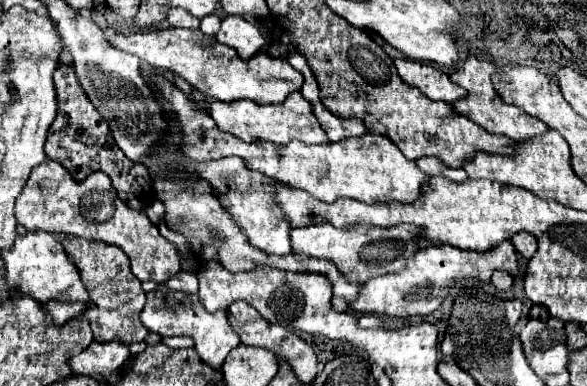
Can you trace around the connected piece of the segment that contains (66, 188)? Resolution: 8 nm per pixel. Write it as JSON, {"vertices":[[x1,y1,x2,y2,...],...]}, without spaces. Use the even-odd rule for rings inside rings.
{"vertices":[[46,158,32,170,22,194,18,196,16,216,28,232,64,232,120,246,130,258,134,276,142,282,154,280,162,284,180,272,178,248,160,236,156,224,150,222,144,210,134,210,118,200,118,194,104,172,92,172,86,180,78,182,70,178,70,172,62,168,62,164]]}

